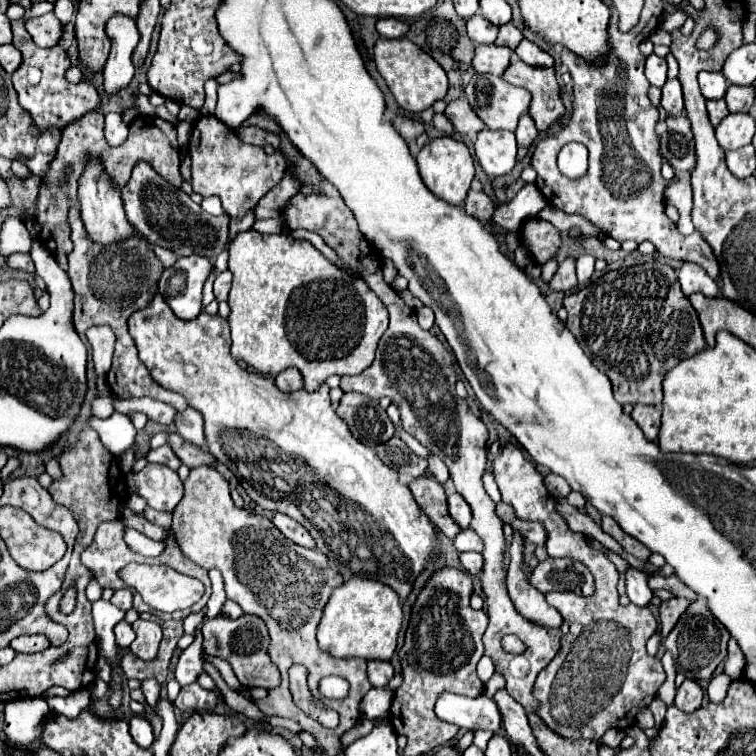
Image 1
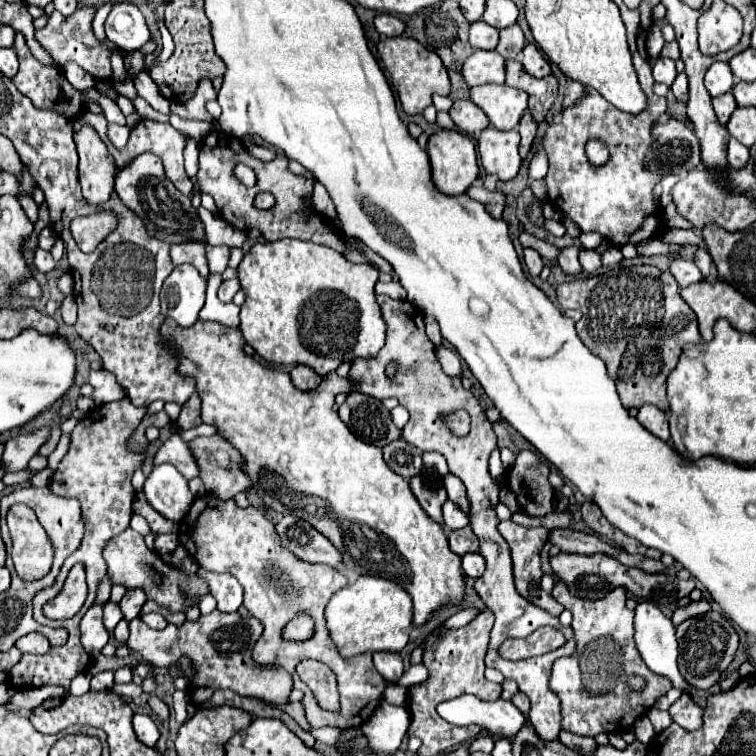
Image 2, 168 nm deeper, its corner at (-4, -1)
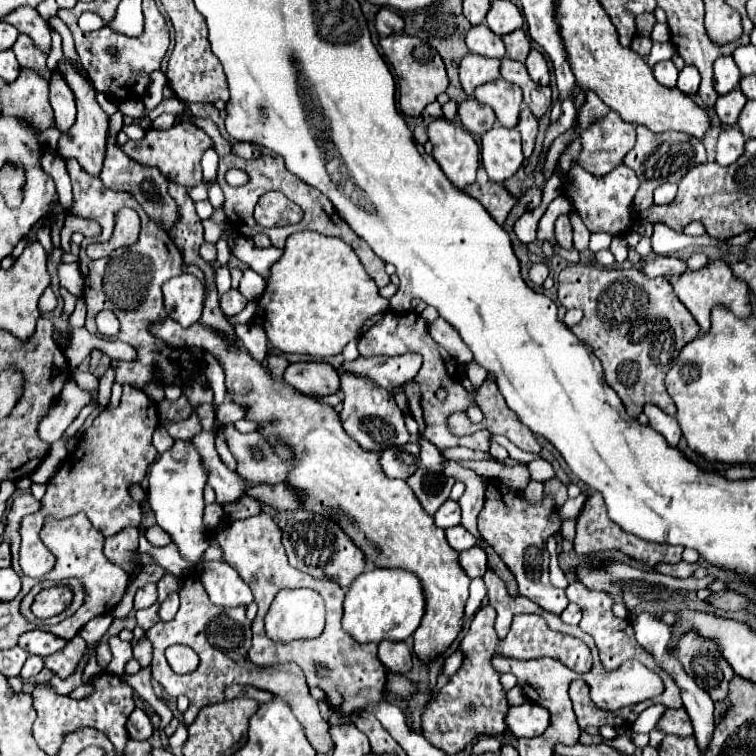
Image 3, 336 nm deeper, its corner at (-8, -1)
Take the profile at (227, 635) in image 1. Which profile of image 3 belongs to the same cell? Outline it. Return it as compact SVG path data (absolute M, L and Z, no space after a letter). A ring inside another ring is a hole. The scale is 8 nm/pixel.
M191 573L183 579L183 589L179 595L181 595L181 607L179 607L175 619L169 623L155 623L149 631L145 631L145 637L153 645L153 661L151 661L153 679L159 681L171 697L177 697L183 693L189 699L189 709L183 713L185 725L191 725L193 719L197 717L199 709L203 709L205 705L219 703L223 699L223 689L227 685L231 685L231 683L245 685L245 687L249 685L255 689L269 691L275 697L281 697L283 701L287 701L291 705L295 717L301 721L305 735L309 737L309 743L321 753L331 751L333 741L327 733L329 725L321 719L317 701L309 695L309 687L305 683L303 671L297 669L297 665L293 665L293 663L291 663L291 667L257 667L247 659L247 651L251 645L251 621L245 617L245 607L233 607L233 609L215 607L209 601L197 573ZM175 643L189 645L199 655L201 663L193 673L177 675L177 673L173 673L173 669L165 669L163 653L165 653L167 645L175 645Z

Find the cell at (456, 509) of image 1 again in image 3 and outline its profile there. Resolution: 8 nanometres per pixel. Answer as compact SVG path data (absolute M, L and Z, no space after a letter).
M449 499L441 505L441 509L435 513L435 525L443 527L443 529L449 529L449 527L455 527L461 523L461 507L457 501Z

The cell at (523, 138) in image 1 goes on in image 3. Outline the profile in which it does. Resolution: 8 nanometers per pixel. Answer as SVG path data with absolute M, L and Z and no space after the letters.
M523 105L523 111L519 115L517 131L521 133L521 139L523 139L523 155L531 157L533 145L535 145L535 137L537 137L537 119L533 117L533 113L529 113L527 105Z

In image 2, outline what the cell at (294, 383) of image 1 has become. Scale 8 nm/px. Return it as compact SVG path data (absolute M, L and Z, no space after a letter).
M297 365L293 371L291 371L291 379L293 379L293 385L297 389L303 389L303 391L311 391L311 389L317 389L319 383L323 381L323 377L319 373L315 373L311 367L307 365Z

